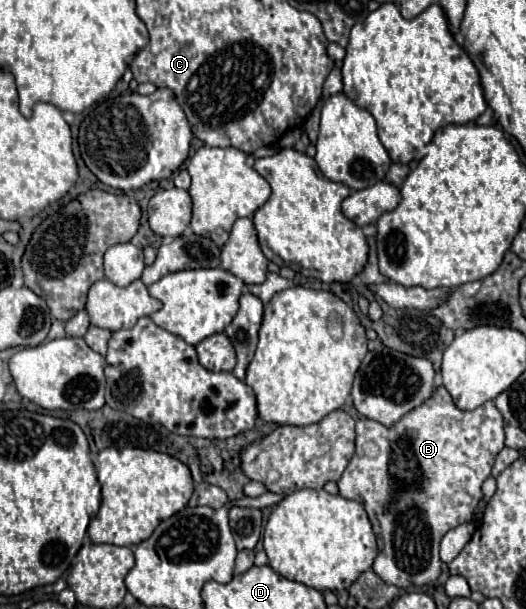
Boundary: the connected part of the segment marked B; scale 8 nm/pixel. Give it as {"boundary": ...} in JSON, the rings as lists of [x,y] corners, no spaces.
{"boundary":[[[438,386],[438,388],[434,390],[434,394],[432,394],[428,400],[424,400],[420,406],[416,406],[416,408],[412,408],[408,414],[404,414],[394,426],[382,426],[380,422],[370,420],[370,418],[360,418],[360,420],[356,422],[356,452],[354,452],[354,456],[350,458],[350,462],[348,462],[348,466],[346,466],[344,474],[342,474],[342,478],[338,480],[338,488],[340,488],[340,496],[344,496],[344,498],[358,500],[358,496],[360,496],[362,506],[364,506],[364,510],[368,512],[370,522],[372,522],[372,526],[374,526],[374,534],[380,538],[380,550],[382,550],[382,552],[378,552],[372,570],[374,570],[386,584],[394,584],[394,586],[400,586],[400,588],[424,586],[424,584],[428,584],[428,582],[434,582],[434,580],[440,576],[440,566],[442,566],[442,560],[440,560],[440,556],[438,556],[440,540],[442,540],[442,536],[444,536],[448,530],[452,530],[452,528],[456,528],[456,526],[460,526],[460,524],[466,524],[466,522],[472,520],[474,508],[476,508],[476,504],[478,504],[480,498],[482,498],[480,486],[482,486],[482,482],[490,476],[492,464],[494,464],[494,460],[496,460],[496,454],[498,454],[502,448],[504,448],[504,420],[502,420],[502,414],[498,412],[498,408],[494,406],[494,402],[486,402],[486,404],[482,404],[480,408],[476,408],[476,410],[472,410],[472,412],[462,412],[462,410],[458,410],[458,408],[454,406],[454,402],[452,402],[452,398],[450,398],[450,394],[448,394],[448,390],[446,390],[444,386]]]}

